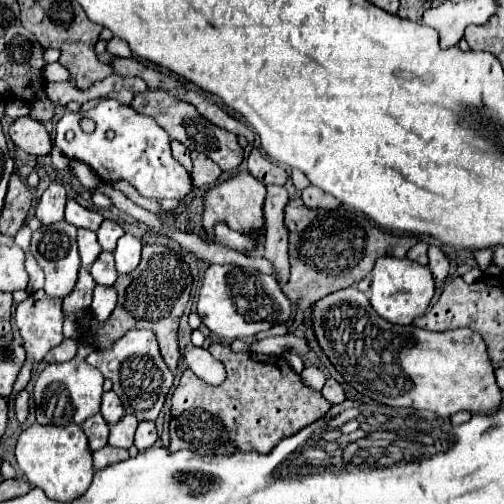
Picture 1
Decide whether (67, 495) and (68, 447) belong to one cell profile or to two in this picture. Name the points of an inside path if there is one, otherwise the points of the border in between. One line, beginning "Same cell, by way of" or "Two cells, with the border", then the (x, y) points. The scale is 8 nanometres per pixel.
Same cell, by way of (73, 484), (67, 471)

